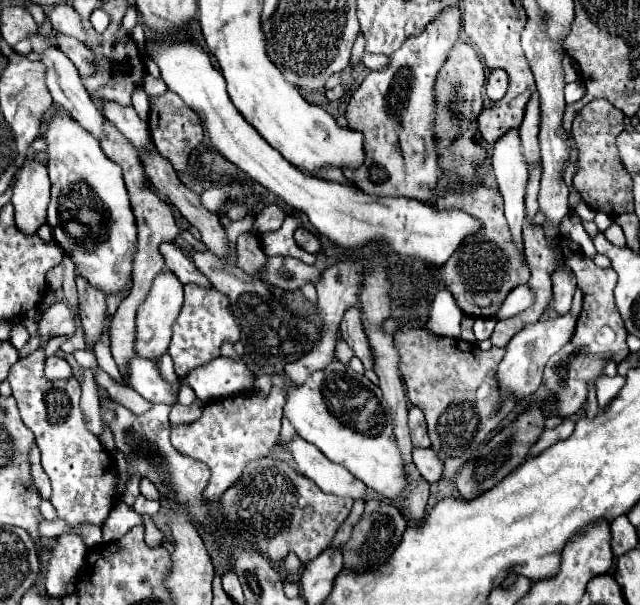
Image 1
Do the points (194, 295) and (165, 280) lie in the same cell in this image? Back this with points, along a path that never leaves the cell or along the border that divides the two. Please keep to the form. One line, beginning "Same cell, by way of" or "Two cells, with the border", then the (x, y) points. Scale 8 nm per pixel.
Two cells, with the border (168, 351), (172, 338), (172, 325), (175, 323), (184, 302), (184, 285)

